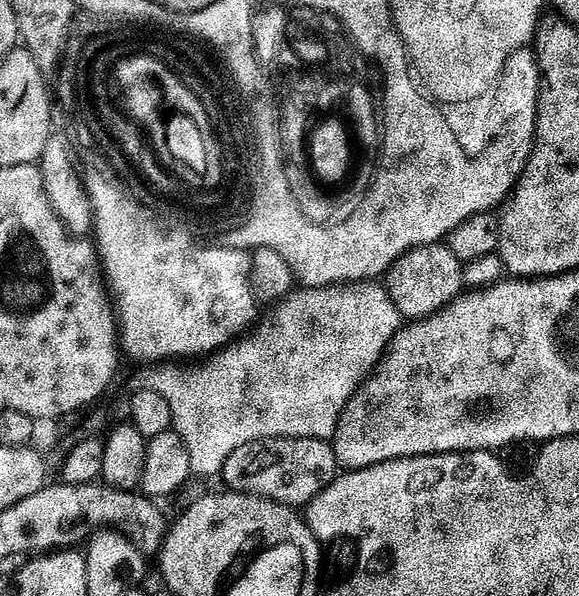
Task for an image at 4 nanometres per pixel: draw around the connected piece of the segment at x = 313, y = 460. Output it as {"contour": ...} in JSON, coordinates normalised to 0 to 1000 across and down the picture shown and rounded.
{"contour":[[[508,735],[506,738],[459,738],[440,748],[427,745],[397,768],[390,768],[383,805],[404,826],[427,826],[430,832],[458,832],[499,852],[523,854],[584,797],[579,750],[563,738]]]}

